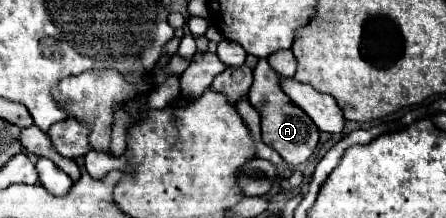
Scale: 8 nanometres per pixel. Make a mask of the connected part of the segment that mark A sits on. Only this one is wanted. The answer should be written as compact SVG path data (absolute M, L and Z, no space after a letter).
M259 59L255 71L253 71L253 85L249 89L249 103L257 109L261 115L261 139L273 147L287 163L299 165L311 157L311 153L317 147L317 127L315 123L297 107L291 103L291 99L281 91L279 75L269 67L265 59Z

